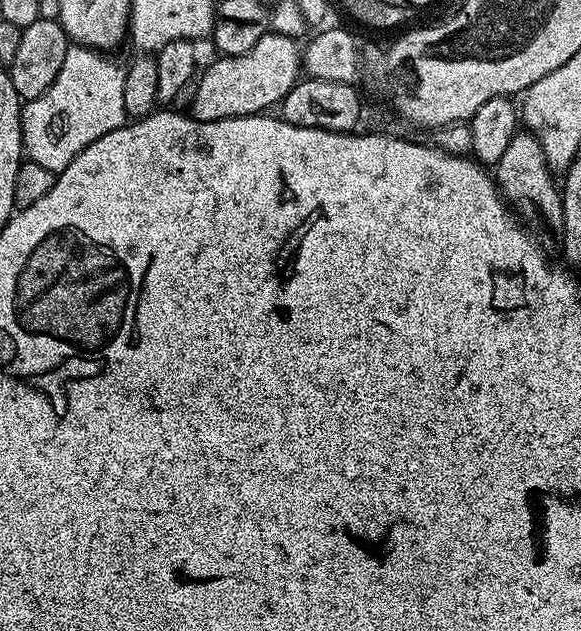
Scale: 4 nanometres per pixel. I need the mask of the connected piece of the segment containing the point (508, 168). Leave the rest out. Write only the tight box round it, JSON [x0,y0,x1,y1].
[493,129,563,232]

